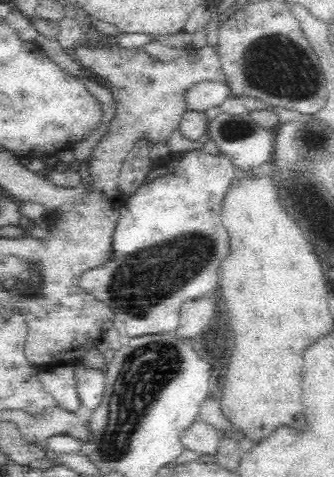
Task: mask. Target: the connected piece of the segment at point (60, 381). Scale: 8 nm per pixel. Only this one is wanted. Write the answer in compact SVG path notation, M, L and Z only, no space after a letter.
M51 366L45 368L39 376L39 382L43 382L49 396L55 400L57 408L63 408L71 414L77 414L83 402L77 394L77 382L73 366Z

